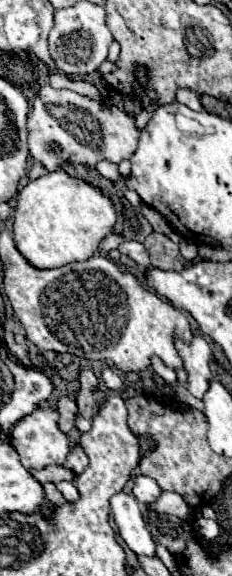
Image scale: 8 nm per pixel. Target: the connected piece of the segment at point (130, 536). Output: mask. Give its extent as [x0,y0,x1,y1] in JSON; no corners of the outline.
[110,493,156,555]

